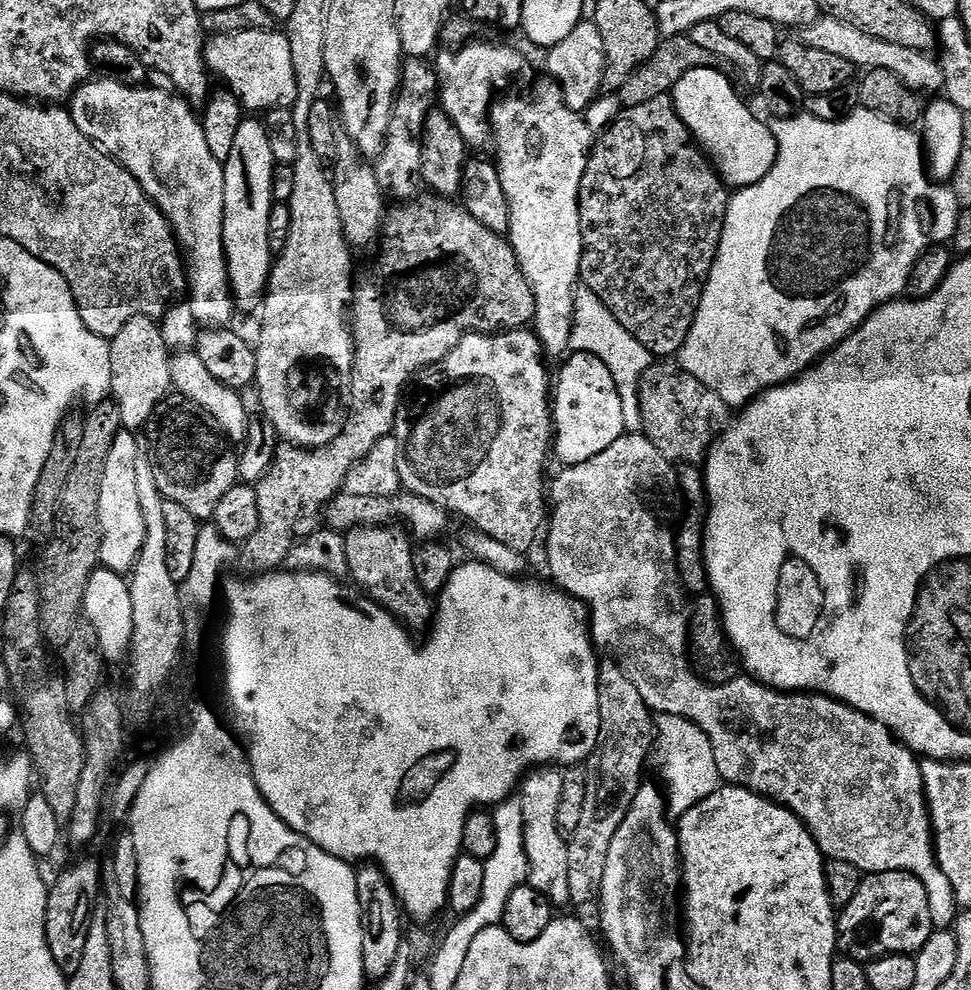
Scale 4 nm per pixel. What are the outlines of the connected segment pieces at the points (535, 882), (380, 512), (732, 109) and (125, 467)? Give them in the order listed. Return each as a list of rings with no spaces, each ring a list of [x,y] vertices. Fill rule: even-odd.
[[[544,766],[525,775],[518,788],[518,798],[522,802],[524,815],[524,845],[528,855],[527,883],[543,896],[547,896],[556,906],[569,903],[568,840],[558,830],[558,802],[562,802],[563,785],[564,772],[556,766]]]
[[[344,491],[325,505],[324,520],[332,531],[345,532],[362,525],[383,524],[391,525],[393,522],[402,523],[414,536],[420,540],[434,540],[440,535],[448,524],[449,515],[445,509],[436,503],[424,499],[420,495],[409,492],[396,493],[393,496],[366,495],[353,496]]]
[[[714,68],[690,70],[677,82],[670,93],[672,99],[676,101],[676,113],[682,118],[684,125],[692,131],[695,143],[703,149],[716,171],[719,172],[721,180],[732,190],[749,188],[752,184],[762,182],[762,178],[770,174],[778,158],[778,146],[771,127],[767,123],[763,124],[744,105],[744,100],[739,94],[741,95],[736,84]]]
[[[121,430],[114,438],[109,457],[106,458],[105,473],[102,474],[102,490],[98,494],[100,533],[104,536],[100,547],[99,563],[110,571],[121,574],[131,573],[136,559],[140,557],[144,541],[144,519],[142,518],[142,508],[138,506],[138,485],[134,479],[134,458],[138,454],[138,448],[136,448],[136,440],[132,436],[135,435],[131,431]]]

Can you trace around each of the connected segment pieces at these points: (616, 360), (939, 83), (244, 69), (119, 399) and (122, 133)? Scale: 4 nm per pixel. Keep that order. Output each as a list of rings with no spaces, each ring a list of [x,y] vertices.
[[[580,286],[575,291],[576,301],[574,302],[572,342],[570,345],[572,352],[589,352],[592,356],[597,356],[610,370],[614,378],[614,386],[618,386],[618,394],[622,398],[622,422],[624,431],[628,434],[636,434],[643,429],[644,415],[640,409],[640,379],[647,368],[652,367],[654,357],[652,353],[614,318],[614,314],[594,294],[589,288]]]
[[[821,15],[820,19],[803,29],[802,39],[804,43],[818,50],[826,50],[826,54],[838,54],[838,58],[846,58],[846,62],[855,64],[857,69],[890,70],[890,74],[897,76],[907,88],[911,88],[917,94],[936,91],[939,93],[944,87],[944,71],[940,69],[939,59],[926,52],[898,46],[894,42],[882,42],[882,38],[874,38],[858,30],[858,26],[850,26],[846,22],[834,19],[833,16]]]
[[[276,31],[221,32],[213,35],[204,45],[204,62],[209,73],[215,79],[217,76],[225,80],[227,91],[240,101],[244,110],[252,114],[260,114],[256,112],[264,112],[267,108],[291,109],[298,98],[290,42],[283,31]]]
[[[135,316],[133,320],[126,322],[126,326],[122,326],[122,330],[110,343],[111,399],[120,411],[125,429],[143,429],[152,417],[153,410],[164,401],[172,388],[169,346],[163,341],[159,323],[146,316]]]
[[[97,78],[89,79],[88,83],[82,85],[72,96],[70,111],[74,118],[74,126],[78,126],[78,130],[82,130],[82,134],[93,137],[96,143],[99,144],[108,155],[113,156],[114,159],[131,174],[132,177],[140,183],[144,193],[159,206],[160,212],[168,220],[168,225],[172,228],[172,235],[176,237],[176,243],[180,245],[182,255],[186,261],[186,271],[188,273],[187,291],[190,293],[190,296],[192,292],[190,305],[197,325],[203,326],[204,328],[229,327],[229,325],[233,323],[231,321],[232,315],[237,315],[238,309],[230,291],[230,285],[228,283],[228,258],[224,255],[224,182],[226,179],[224,169],[226,168],[225,165],[214,158],[210,152],[210,147],[206,144],[206,134],[204,133],[203,123],[198,119],[197,114],[195,116],[195,114],[192,113],[195,111],[190,107],[188,101],[181,98],[179,95],[173,94],[171,91],[168,91],[169,93],[163,92],[160,88],[152,88],[153,86],[131,88],[111,78],[100,78],[104,80],[96,79]]]

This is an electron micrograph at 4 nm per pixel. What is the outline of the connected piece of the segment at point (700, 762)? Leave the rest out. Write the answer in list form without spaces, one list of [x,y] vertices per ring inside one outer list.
[[[657,713],[656,722],[656,758],[662,764],[664,792],[667,799],[669,817],[678,820],[689,812],[696,804],[700,804],[710,794],[721,787],[722,781],[718,774],[718,766],[714,759],[714,750],[710,745],[709,736],[689,719],[681,715]]]

